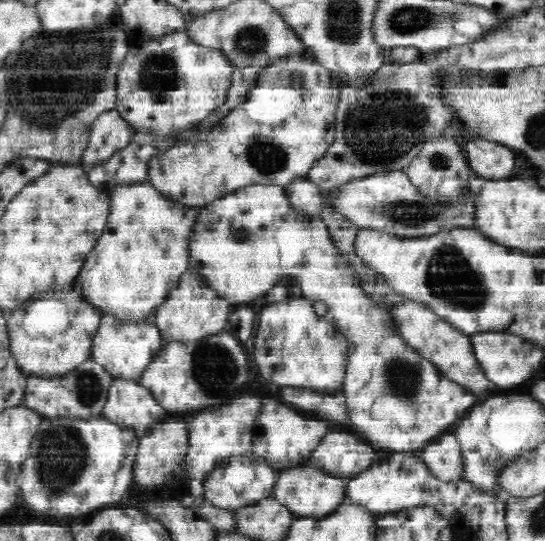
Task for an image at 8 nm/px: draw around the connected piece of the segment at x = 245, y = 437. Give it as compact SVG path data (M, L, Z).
M243 391L233 398L231 402L216 407L215 410L205 410L193 413L188 420L190 426L190 437L188 440L186 466L187 478L205 482L207 474L219 466L219 462L231 458L237 454L250 455L254 422L261 412L262 402L257 394L245 394Z

